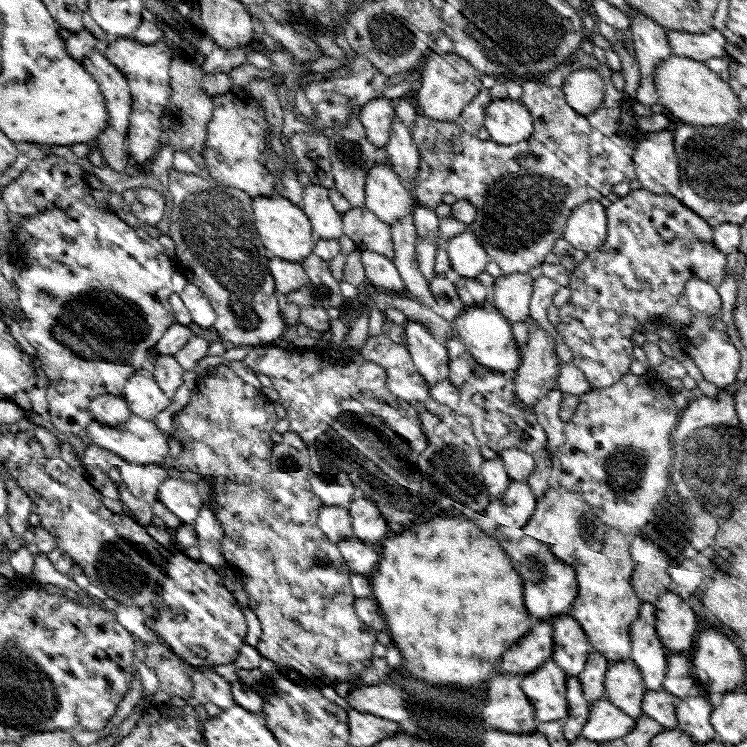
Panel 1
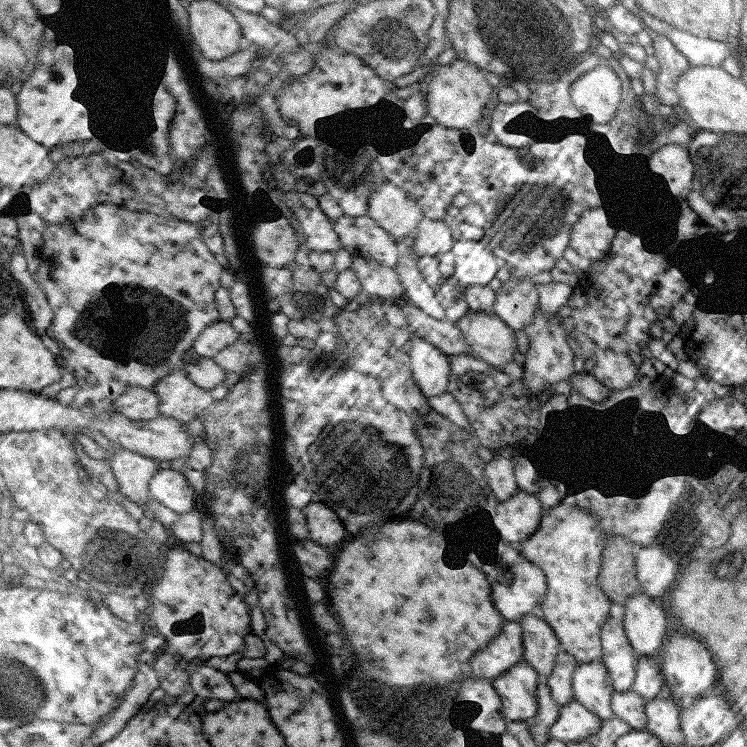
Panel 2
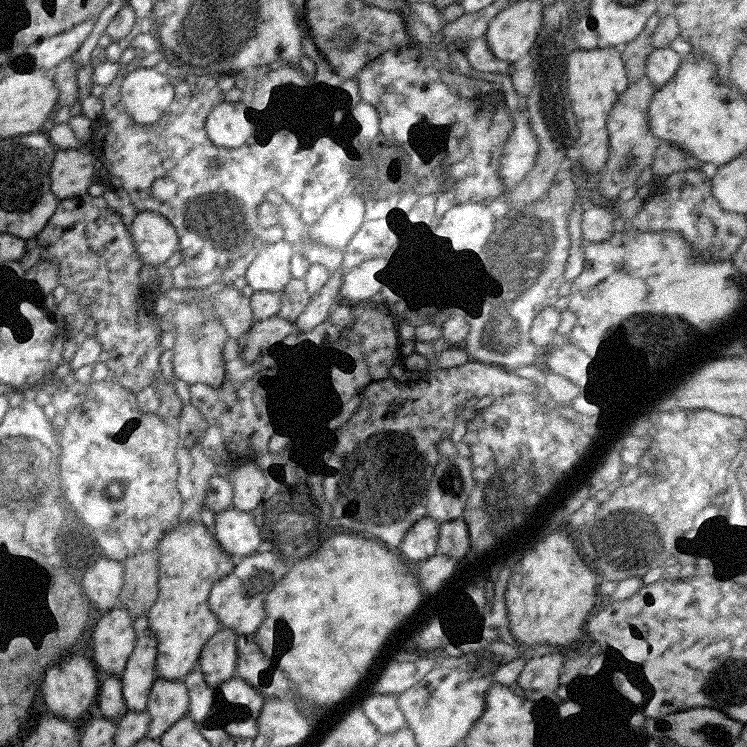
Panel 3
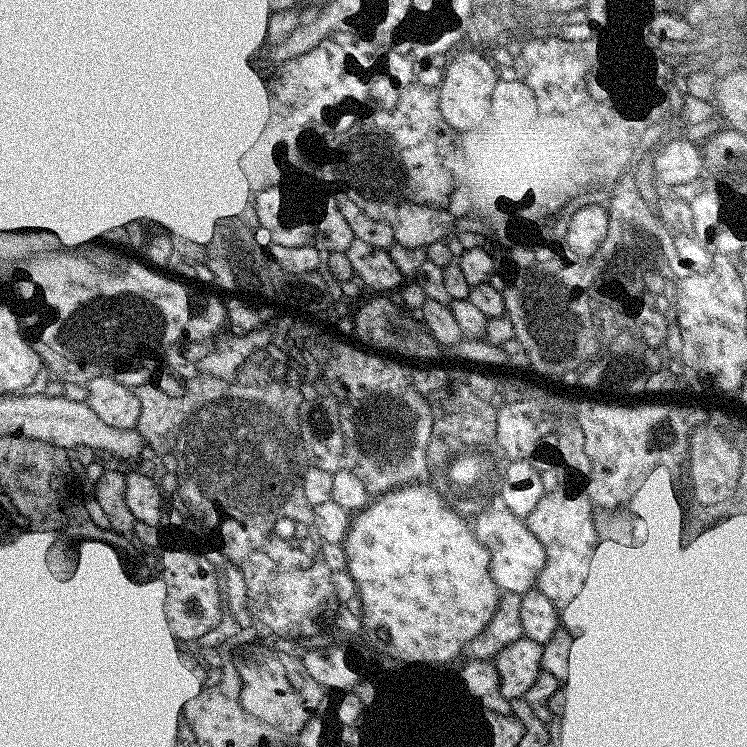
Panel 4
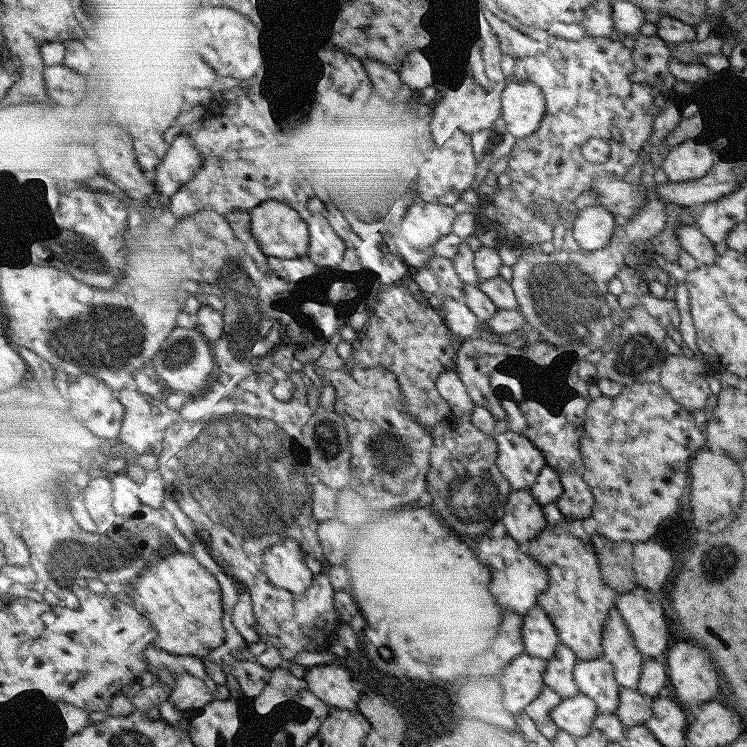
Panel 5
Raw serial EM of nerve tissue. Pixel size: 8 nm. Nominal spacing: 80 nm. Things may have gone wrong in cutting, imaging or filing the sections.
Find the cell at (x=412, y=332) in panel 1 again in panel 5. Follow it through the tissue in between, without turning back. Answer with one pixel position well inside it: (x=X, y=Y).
(x=450, y=387)

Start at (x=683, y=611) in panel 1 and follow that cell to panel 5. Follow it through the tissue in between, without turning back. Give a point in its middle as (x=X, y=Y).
(x=644, y=614)

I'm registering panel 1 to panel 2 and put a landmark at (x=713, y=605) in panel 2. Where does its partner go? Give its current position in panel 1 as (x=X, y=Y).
(x=737, y=606)

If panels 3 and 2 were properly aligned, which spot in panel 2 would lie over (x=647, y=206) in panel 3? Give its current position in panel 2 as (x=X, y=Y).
(x=129, y=188)

